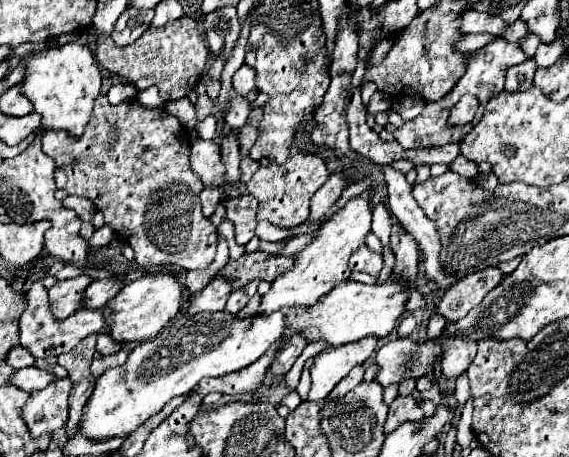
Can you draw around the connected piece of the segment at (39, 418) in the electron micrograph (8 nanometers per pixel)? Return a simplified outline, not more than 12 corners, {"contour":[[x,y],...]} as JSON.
{"contour":[[70,378],[30,392],[22,408],[30,436],[68,420]]}

